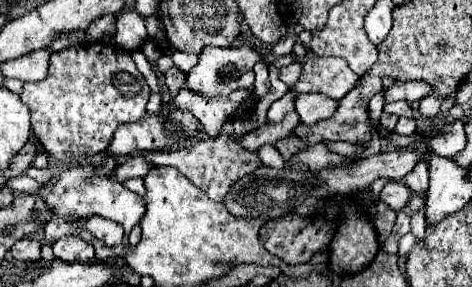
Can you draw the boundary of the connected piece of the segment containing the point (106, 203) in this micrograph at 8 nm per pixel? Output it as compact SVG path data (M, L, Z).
M78 164L60 174L60 178L54 182L50 194L46 196L48 206L56 212L54 218L44 228L44 238L54 244L60 236L66 236L68 230L74 230L76 216L92 216L98 214L102 218L120 222L124 226L124 234L128 236L132 226L138 224L138 220L144 216L144 200L136 192L128 190L118 178L116 178L116 168L112 168L108 174L100 176L98 174L100 166L98 164Z

